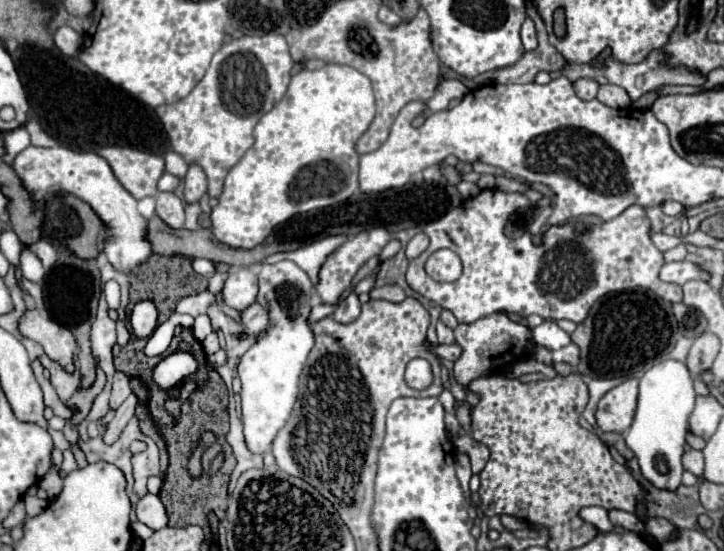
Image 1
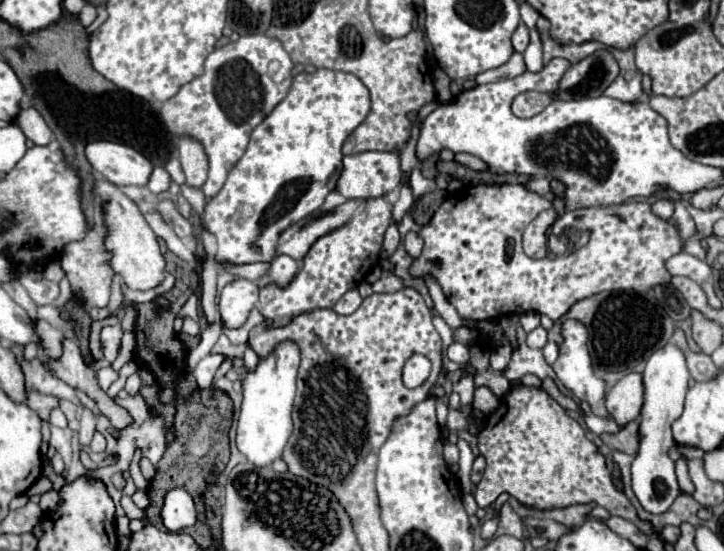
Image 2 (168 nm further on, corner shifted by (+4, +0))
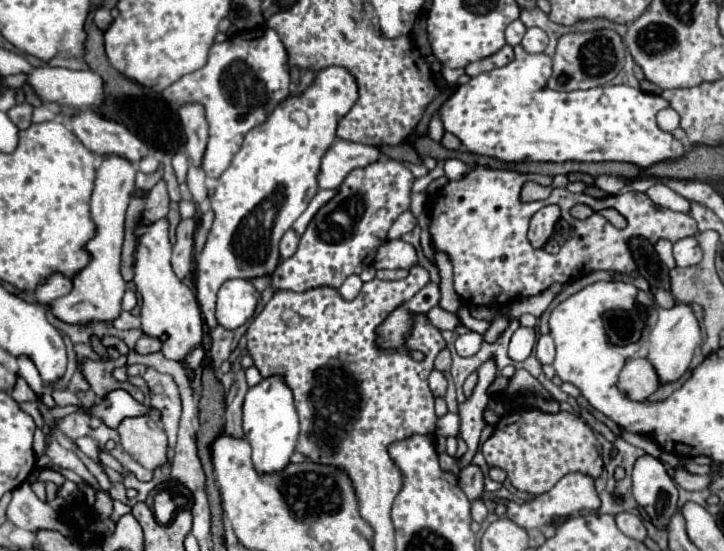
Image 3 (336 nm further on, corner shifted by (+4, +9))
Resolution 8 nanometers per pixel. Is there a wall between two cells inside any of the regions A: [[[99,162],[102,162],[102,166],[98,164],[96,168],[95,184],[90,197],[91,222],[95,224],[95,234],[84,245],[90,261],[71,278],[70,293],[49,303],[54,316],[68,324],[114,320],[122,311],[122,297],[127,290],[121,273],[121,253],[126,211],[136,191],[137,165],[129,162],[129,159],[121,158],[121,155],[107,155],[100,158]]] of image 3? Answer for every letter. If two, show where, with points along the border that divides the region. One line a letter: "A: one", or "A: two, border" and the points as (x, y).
A: one

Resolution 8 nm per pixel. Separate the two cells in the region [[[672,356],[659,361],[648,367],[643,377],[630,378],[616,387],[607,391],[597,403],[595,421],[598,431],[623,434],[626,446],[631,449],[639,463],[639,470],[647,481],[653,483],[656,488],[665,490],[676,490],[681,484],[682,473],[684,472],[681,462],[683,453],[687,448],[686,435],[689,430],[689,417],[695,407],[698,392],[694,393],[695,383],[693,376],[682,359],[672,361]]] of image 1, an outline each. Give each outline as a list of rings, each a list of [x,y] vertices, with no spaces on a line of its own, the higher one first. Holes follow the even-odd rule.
[[[672,356],[648,367],[639,378],[639,391],[634,419],[623,434],[626,446],[631,449],[639,463],[639,470],[656,488],[676,490],[684,472],[681,462],[687,448],[686,435],[689,417],[695,407],[698,392],[694,393],[693,376],[682,359],[672,361]]]
[[[630,378],[607,391],[597,403],[598,431],[624,434],[630,427],[637,406],[639,378]]]

